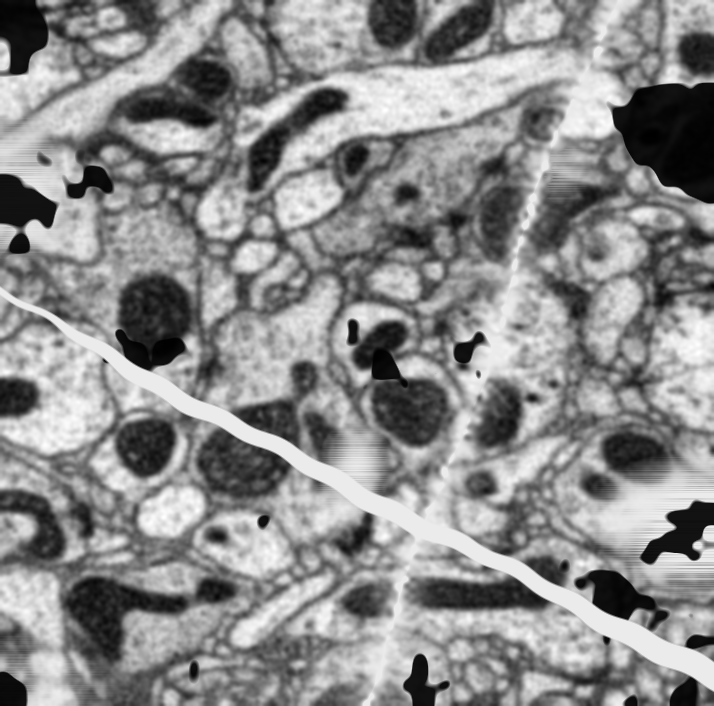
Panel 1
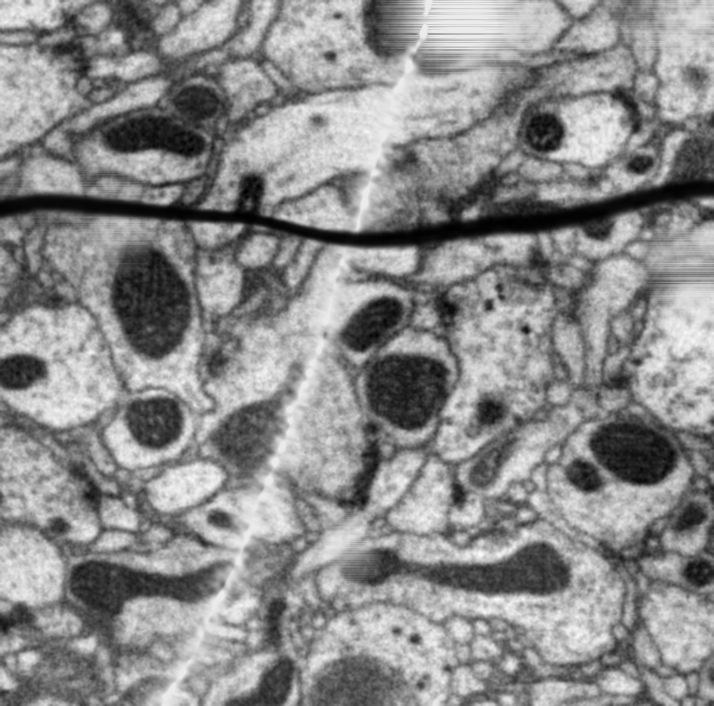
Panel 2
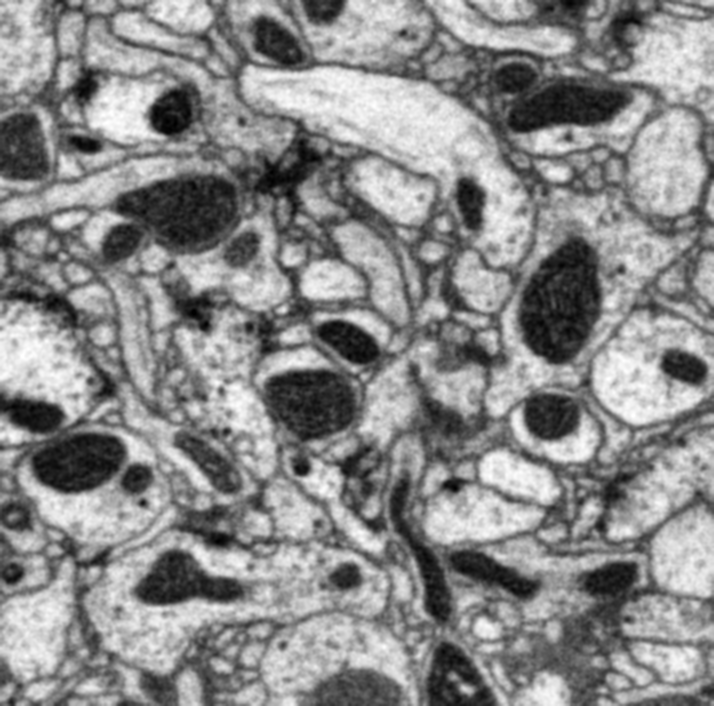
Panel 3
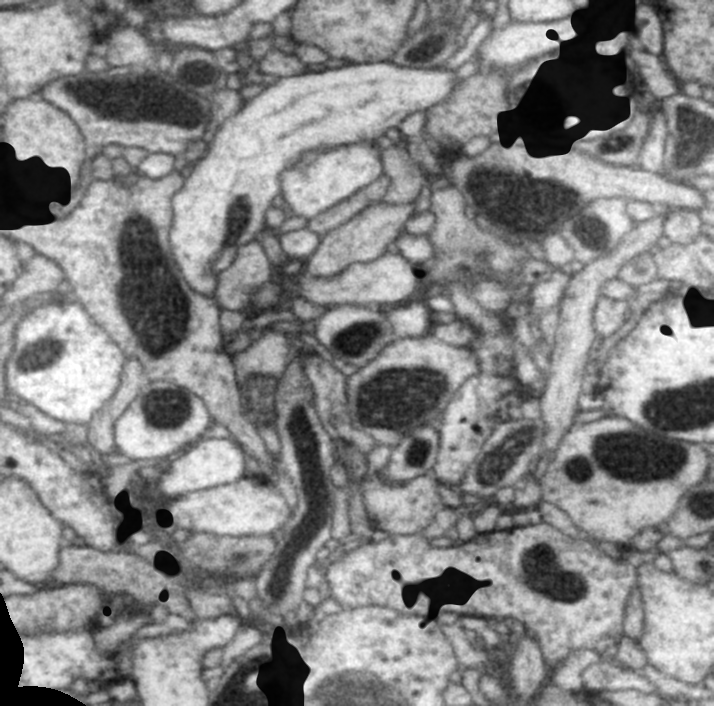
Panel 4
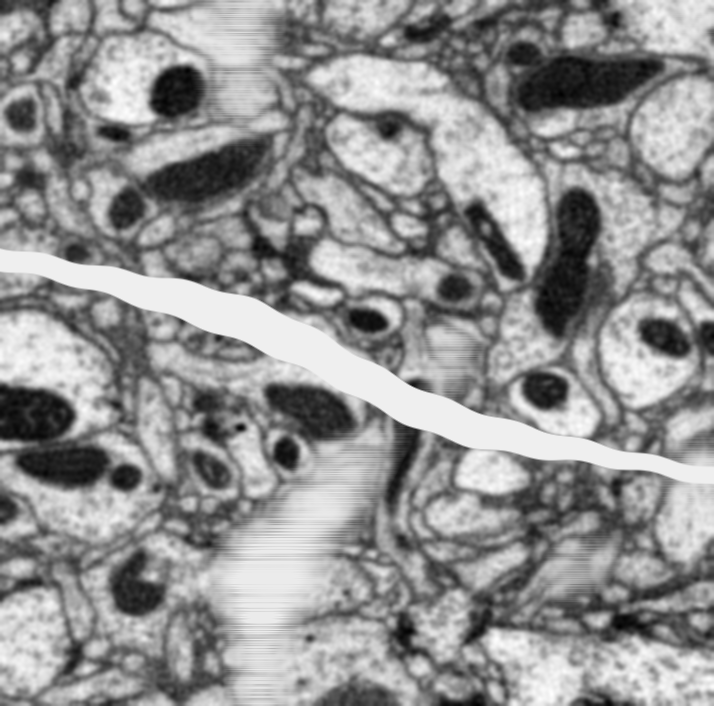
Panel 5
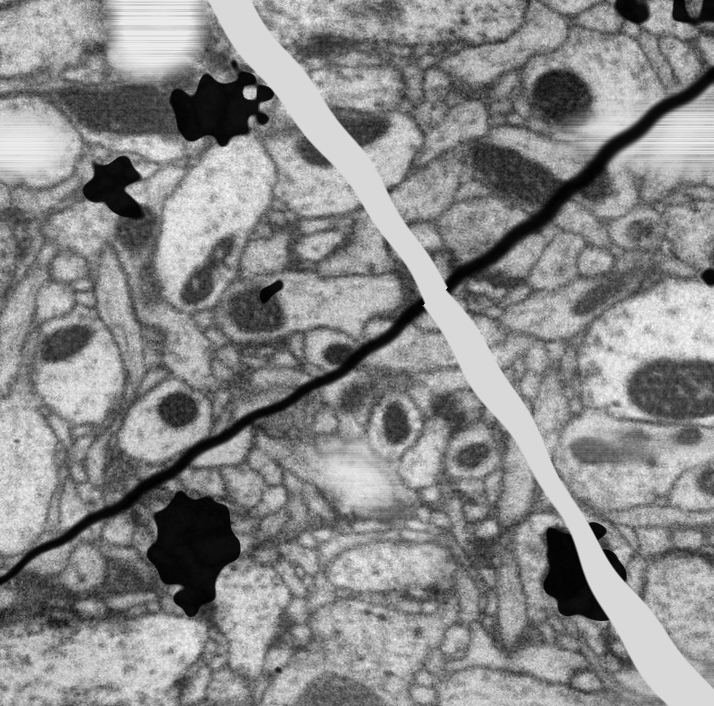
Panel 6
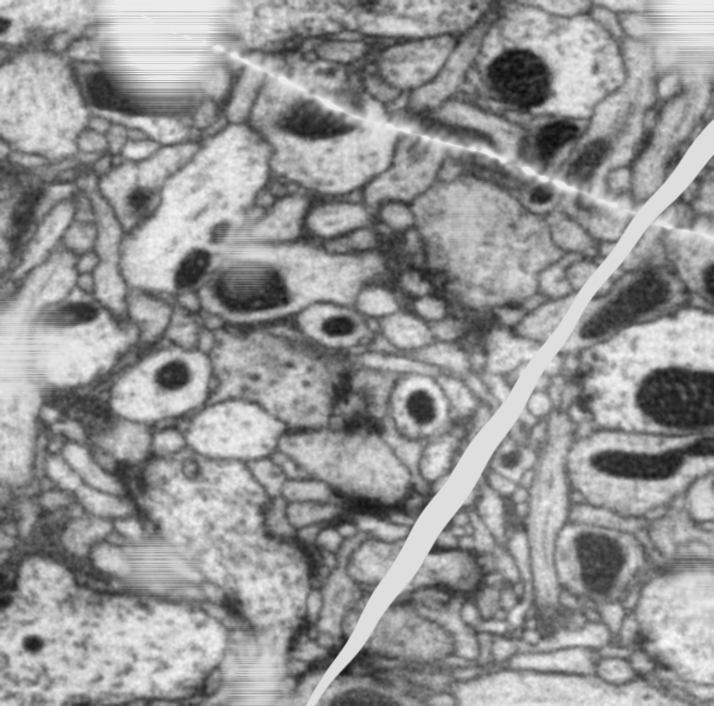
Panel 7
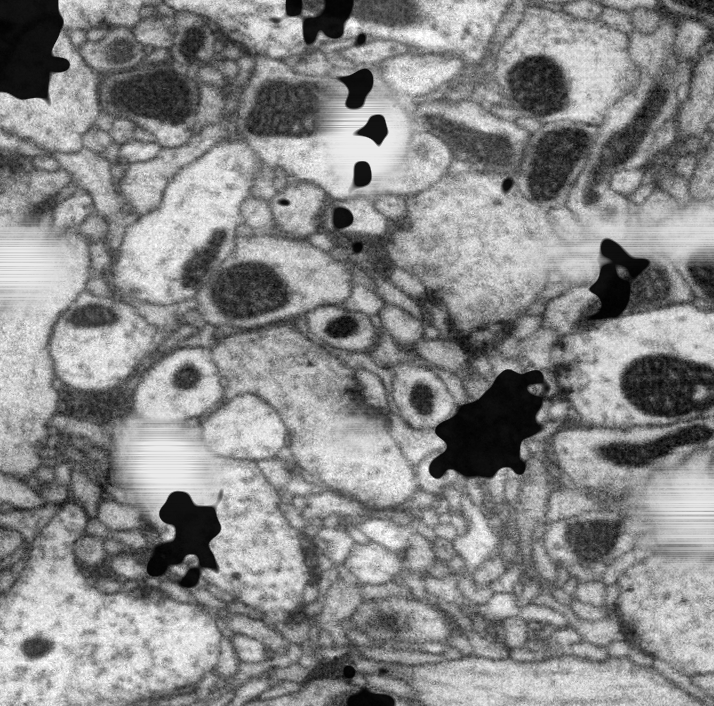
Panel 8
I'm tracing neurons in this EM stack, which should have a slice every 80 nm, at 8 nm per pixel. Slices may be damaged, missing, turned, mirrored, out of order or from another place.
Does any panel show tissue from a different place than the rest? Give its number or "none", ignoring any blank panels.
none

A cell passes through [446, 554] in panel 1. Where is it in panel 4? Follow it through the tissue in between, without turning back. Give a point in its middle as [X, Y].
[401, 507]

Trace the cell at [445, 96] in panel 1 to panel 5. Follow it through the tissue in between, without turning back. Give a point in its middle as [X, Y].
[497, 193]

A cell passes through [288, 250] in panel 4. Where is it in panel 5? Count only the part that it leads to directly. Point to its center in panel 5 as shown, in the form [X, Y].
[405, 226]

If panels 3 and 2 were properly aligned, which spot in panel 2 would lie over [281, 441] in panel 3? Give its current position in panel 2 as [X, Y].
[434, 423]

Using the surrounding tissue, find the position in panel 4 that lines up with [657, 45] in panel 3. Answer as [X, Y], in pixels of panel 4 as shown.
[56, 45]

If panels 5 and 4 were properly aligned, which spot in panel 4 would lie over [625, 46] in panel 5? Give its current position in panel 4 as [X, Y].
[92, 60]

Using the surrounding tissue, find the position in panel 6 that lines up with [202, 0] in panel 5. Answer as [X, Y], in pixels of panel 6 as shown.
[536, 7]

